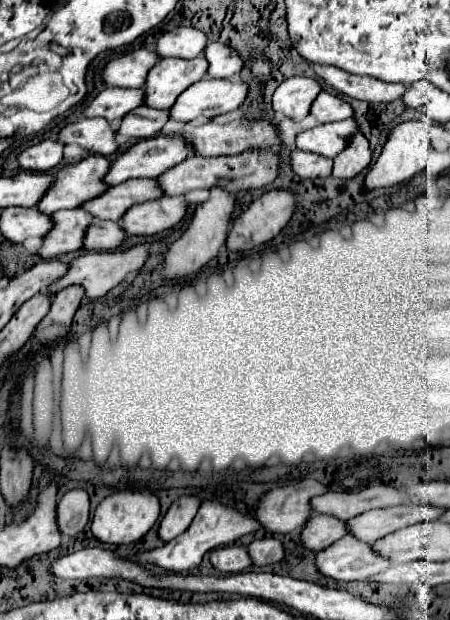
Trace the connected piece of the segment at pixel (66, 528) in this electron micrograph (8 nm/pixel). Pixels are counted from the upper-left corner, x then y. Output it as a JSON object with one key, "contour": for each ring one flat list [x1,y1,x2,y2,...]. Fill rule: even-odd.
{"contour":[[70,490,58,502,58,524,64,536,76,536,88,524,90,498,86,490]]}

